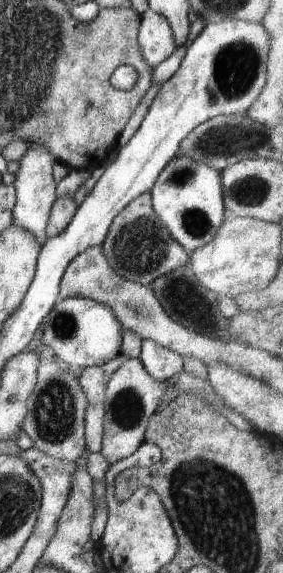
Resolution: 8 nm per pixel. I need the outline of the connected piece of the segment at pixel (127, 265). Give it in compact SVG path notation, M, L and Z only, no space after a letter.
M149 191L140 194L114 216L101 248L115 274L141 286L147 286L163 274L169 274L189 263L189 252L179 242L175 242L175 238L171 238L163 221L155 214Z

